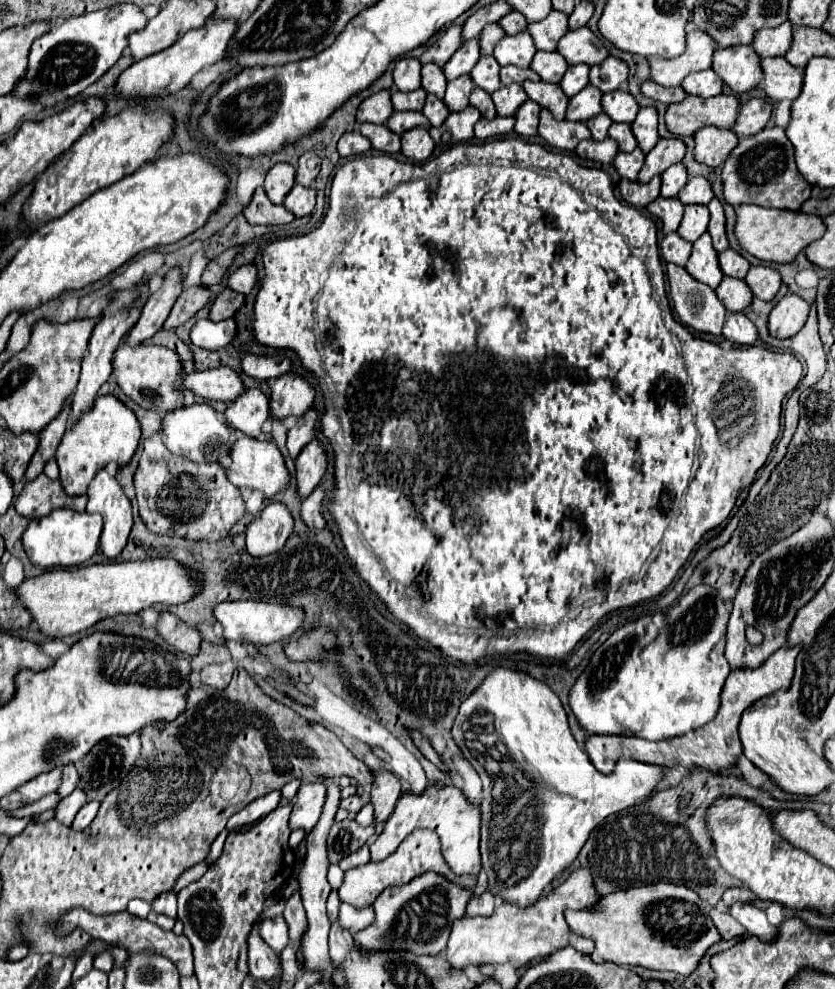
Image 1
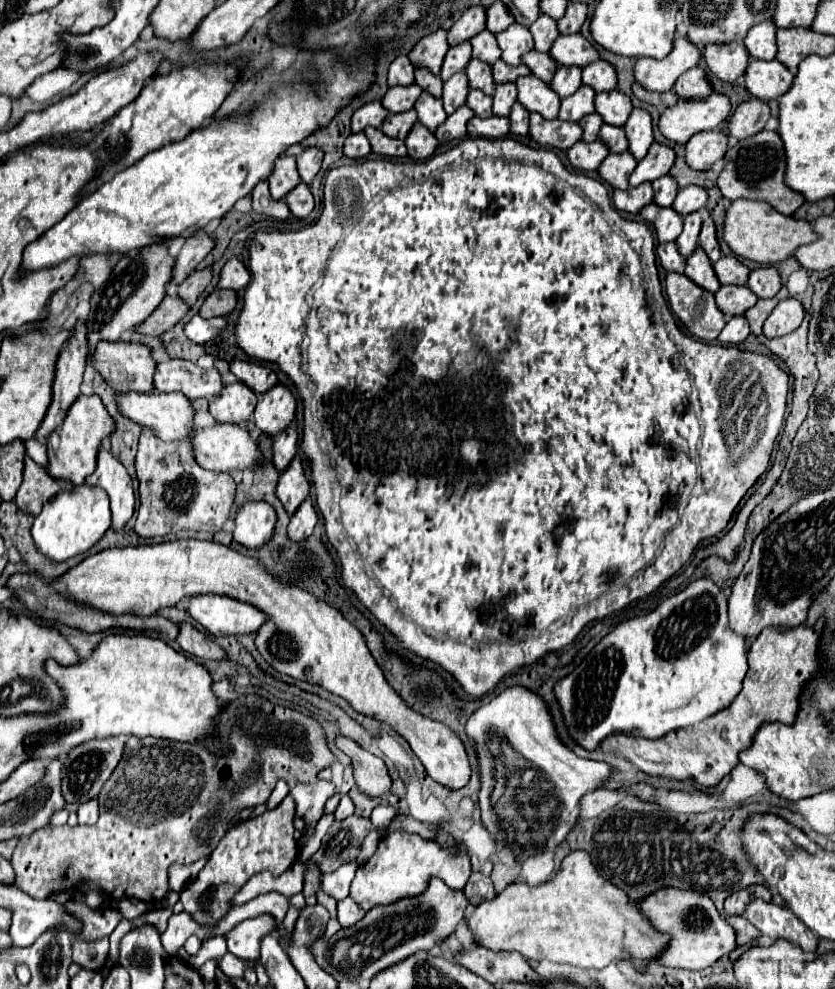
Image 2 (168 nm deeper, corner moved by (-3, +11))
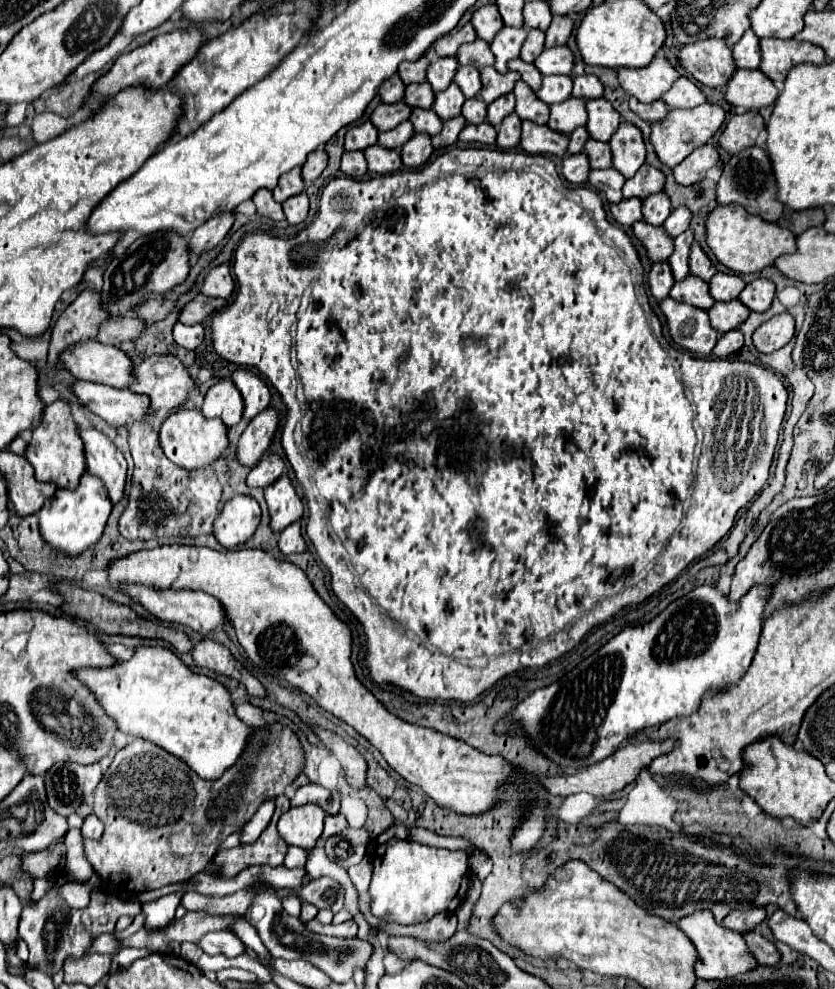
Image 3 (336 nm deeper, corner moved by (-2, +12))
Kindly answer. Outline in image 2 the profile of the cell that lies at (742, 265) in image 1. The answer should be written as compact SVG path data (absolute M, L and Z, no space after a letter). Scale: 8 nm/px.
M724 255L714 263L714 271L720 279L722 285L730 283L730 285L744 285L748 279L750 269L734 255Z

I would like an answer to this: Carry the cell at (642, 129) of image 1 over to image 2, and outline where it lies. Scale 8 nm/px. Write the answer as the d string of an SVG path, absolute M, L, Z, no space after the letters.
M634 109L630 119L624 125L626 129L626 137L630 141L628 151L640 161L646 157L652 141L654 141L654 133L652 133L652 117L646 109Z

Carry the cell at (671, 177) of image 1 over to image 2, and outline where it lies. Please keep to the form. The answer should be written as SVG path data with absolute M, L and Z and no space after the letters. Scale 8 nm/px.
M670 173L652 181L652 187L654 187L654 203L658 203L662 207L668 207L674 203L674 199L678 195L678 183Z

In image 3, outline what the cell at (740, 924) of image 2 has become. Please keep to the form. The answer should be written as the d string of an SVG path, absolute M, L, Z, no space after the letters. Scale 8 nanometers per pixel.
M753 930L753 932L745 934L745 942L747 942L749 950L753 950L753 954L761 966L775 966L781 960L781 954L775 948L775 944L771 940L763 938L759 932Z

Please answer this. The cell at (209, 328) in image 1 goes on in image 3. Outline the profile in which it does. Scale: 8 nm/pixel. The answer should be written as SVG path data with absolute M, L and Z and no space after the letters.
M177 322L173 326L173 340L177 346L187 348L187 350L195 350L201 342L203 342L203 326L195 324L195 326L185 326L181 322Z

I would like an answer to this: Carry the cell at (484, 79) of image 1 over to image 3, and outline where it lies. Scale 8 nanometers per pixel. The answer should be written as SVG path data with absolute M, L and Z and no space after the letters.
M461 66L461 68L457 70L453 82L461 88L461 92L463 92L465 98L473 98L473 96L477 96L477 90L481 90L479 72L473 70L471 66L469 66L469 68L467 68L467 66Z

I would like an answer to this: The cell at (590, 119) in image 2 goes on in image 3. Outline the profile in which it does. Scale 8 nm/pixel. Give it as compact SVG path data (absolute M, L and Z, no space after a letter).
M577 128L577 130L573 130L565 154L577 154L577 152L581 152L583 146L585 146L585 142L587 142L587 138L589 138L589 134L587 134L585 128Z

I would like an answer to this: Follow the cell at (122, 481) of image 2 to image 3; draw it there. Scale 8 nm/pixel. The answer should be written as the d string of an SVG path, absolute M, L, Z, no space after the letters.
M85 428L79 432L85 444L85 462L91 474L97 474L113 504L123 498L125 490L125 476L127 476L127 462L117 446L97 428Z

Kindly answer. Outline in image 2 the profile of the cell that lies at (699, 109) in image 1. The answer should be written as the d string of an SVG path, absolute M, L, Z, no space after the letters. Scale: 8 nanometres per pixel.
M712 93L706 99L680 99L674 107L666 107L660 115L660 131L674 143L686 143L694 133L716 129L730 115L730 99L722 93Z

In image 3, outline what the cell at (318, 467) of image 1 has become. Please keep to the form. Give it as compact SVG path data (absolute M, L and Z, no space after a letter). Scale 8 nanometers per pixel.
M281 476L273 486L265 488L265 502L269 508L269 528L273 532L281 532L303 516L303 502L287 476Z

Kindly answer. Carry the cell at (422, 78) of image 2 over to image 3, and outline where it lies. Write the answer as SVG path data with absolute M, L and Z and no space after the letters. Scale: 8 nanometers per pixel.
M423 82L423 84L409 84L409 86L405 88L405 98L403 98L403 102L405 102L407 106L411 106L411 108L429 110L429 108L433 106L433 98L435 98L435 94L433 94L431 86L429 86L427 82Z

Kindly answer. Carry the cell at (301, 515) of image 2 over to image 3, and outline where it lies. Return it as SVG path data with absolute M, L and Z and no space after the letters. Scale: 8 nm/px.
M293 522L291 526L287 526L281 534L279 534L279 550L283 556L287 554L295 554L295 552L305 552L307 544L301 536L301 526L299 522Z

